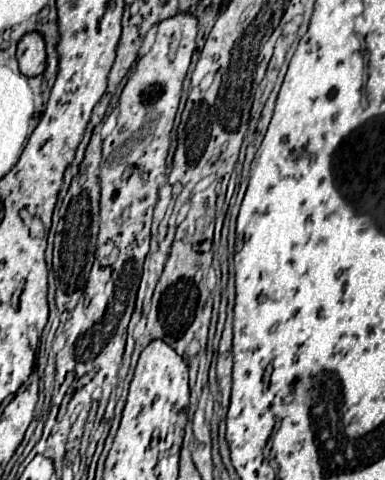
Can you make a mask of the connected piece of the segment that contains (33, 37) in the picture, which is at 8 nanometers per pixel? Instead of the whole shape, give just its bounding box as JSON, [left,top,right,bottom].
[17,32,47,78]

